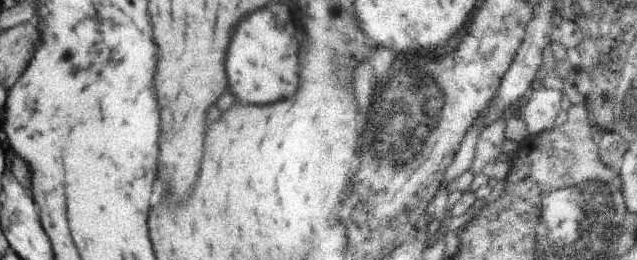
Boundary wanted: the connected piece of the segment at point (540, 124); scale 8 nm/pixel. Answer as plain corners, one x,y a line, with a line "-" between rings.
543,85
536,87
528,103
522,109
531,136
537,136
556,126
556,119
564,110
562,97
564,97
562,90
548,89

